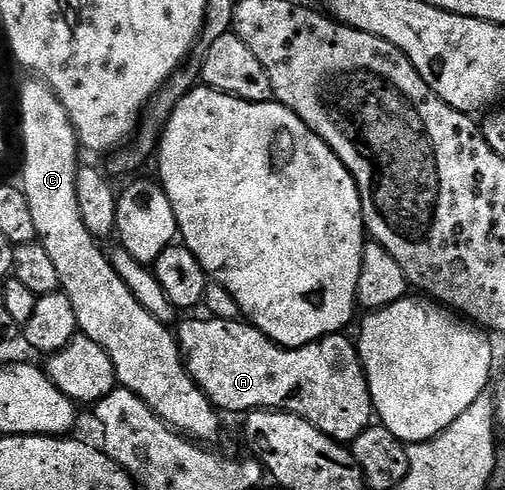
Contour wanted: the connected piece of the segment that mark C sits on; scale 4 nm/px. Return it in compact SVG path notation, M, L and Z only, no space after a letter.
M30 78L23 86L18 104L22 107L23 156L20 187L32 209L37 243L42 244L44 250L48 250L52 263L56 266L56 274L60 274L61 291L65 292L68 302L72 302L72 310L76 310L79 333L92 338L92 342L96 342L96 346L100 346L104 354L112 358L115 381L140 397L165 424L195 442L210 442L206 440L216 439L222 428L223 417L187 372L175 333L167 325L152 318L152 314L148 314L148 310L144 310L144 306L140 306L140 302L132 298L132 290L128 290L128 286L120 282L120 274L116 274L116 270L111 266L109 255L104 248L102 252L102 244L84 226L76 198L80 145L64 106L56 98L54 91L37 78Z

